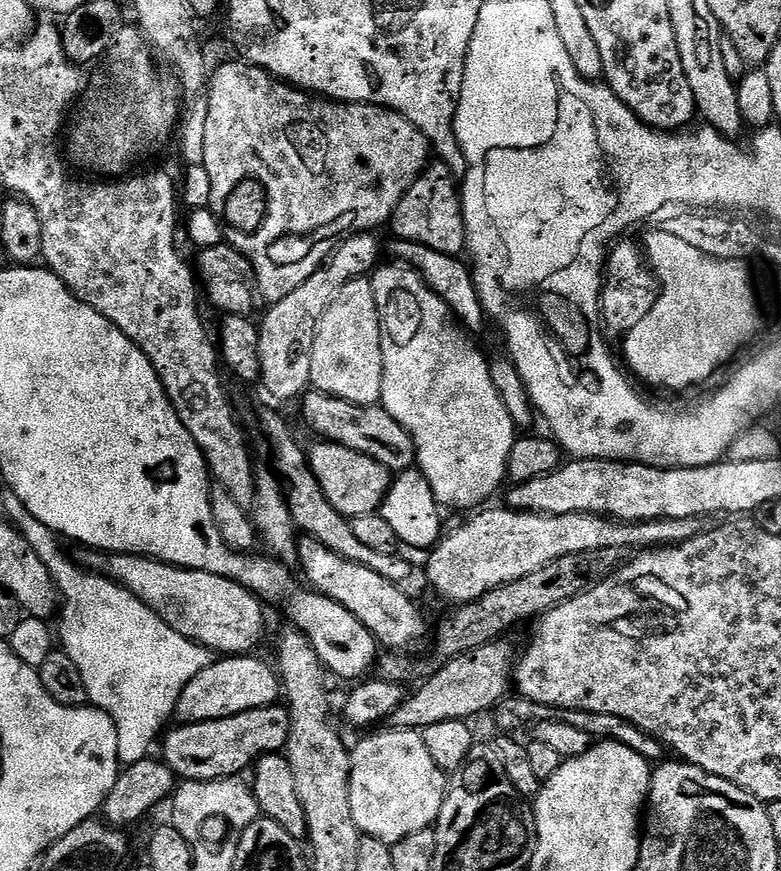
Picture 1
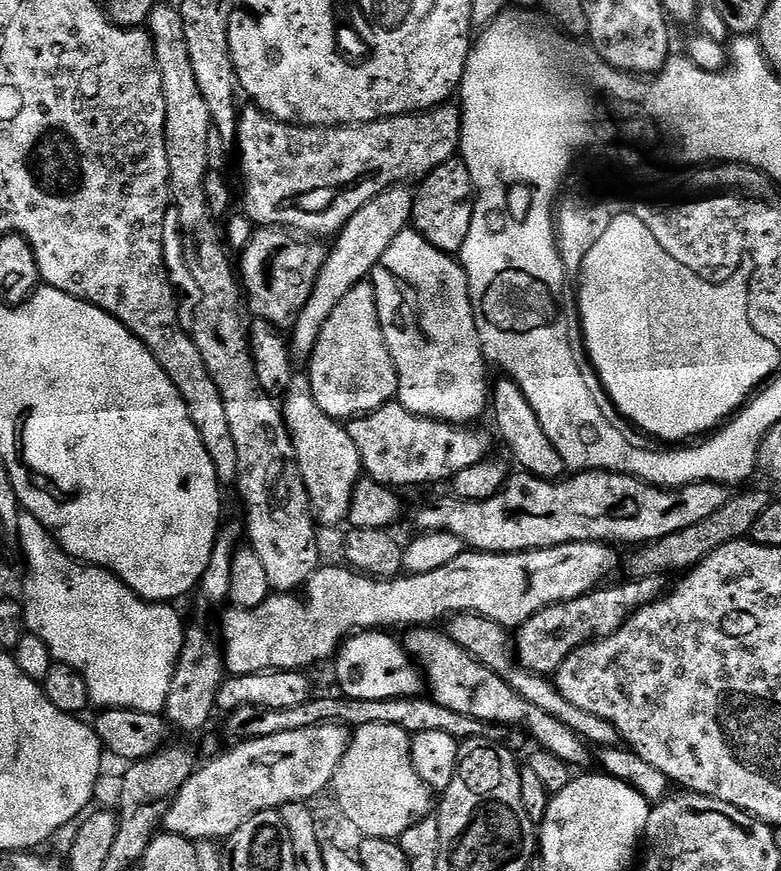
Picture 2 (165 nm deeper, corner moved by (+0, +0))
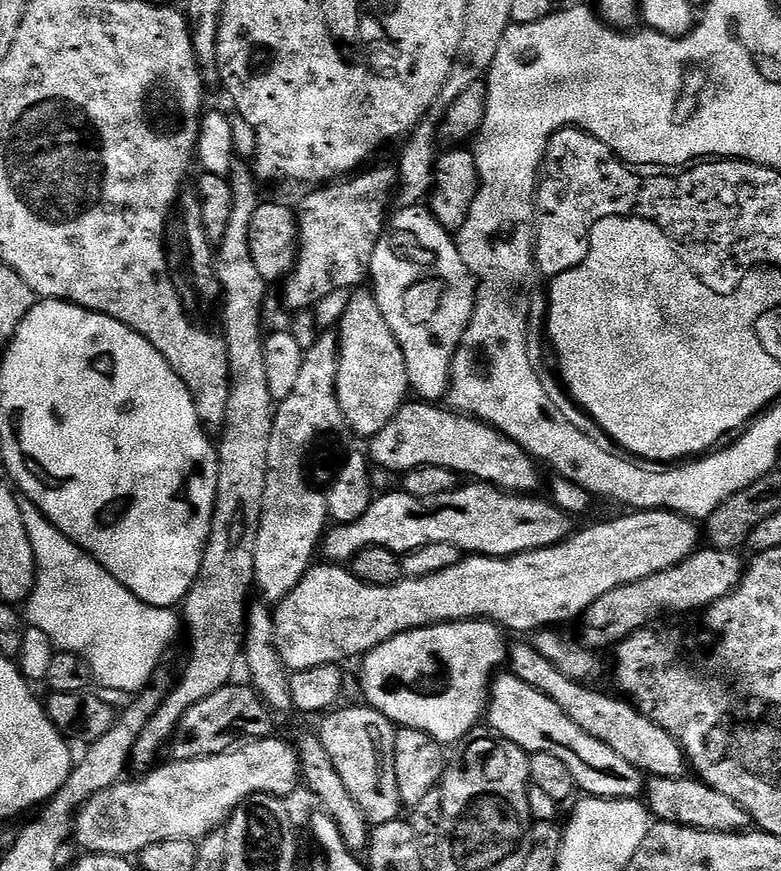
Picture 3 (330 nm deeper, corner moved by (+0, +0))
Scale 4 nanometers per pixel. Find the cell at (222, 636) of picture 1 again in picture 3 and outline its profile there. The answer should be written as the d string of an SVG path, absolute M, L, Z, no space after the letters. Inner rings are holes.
M632 510L624 515L628 516L620 516L617 520L608 520L605 524L592 524L589 528L582 529L581 532L580 529L573 531L567 540L549 548L539 548L533 552L523 552L517 556L478 556L468 554L459 560L456 565L452 565L446 570L440 570L426 576L402 578L396 584L391 584L385 588L362 582L347 567L337 566L331 562L317 563L308 569L308 573L304 575L302 582L298 582L298 586L294 586L294 590L290 590L290 594L285 600L279 601L275 605L276 645L280 651L282 662L288 667L289 673L310 670L314 666L326 666L327 664L343 665L345 663L344 660L352 660L355 656L356 659L362 658L370 650L382 646L382 642L386 642L403 632L409 632L415 628L430 628L433 624L453 624L456 620L490 620L493 624L507 630L509 633L512 631L529 632L529 634L532 634L537 630L547 629L549 626L564 626L560 624L574 619L575 616L576 619L583 617L584 611L594 602L598 602L598 598L602 598L602 594L606 594L618 586L626 586L630 582L638 582L642 578L650 578L650 574L658 574L662 570L670 570L670 566L678 566L691 552L697 551L698 545L701 543L699 540L702 540L702 532L698 527L697 521L686 516L679 516L677 512Z

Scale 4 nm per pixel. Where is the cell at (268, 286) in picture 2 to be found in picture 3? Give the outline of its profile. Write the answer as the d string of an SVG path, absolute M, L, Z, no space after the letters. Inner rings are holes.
M395 167L371 168L343 182L317 187L301 202L296 218L296 264L282 284L290 313L311 309L334 290L359 289L360 283L369 279L374 246L378 246L389 219L388 203L393 203L398 179Z

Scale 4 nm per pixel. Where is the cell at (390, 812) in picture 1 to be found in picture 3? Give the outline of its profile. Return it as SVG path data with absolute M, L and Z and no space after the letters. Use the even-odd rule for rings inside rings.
M344 707L329 711L321 719L325 719L318 729L322 746L326 746L326 754L330 754L330 762L334 762L338 778L342 778L346 790L350 790L350 798L354 798L369 825L395 820L402 812L398 778L394 774L394 738L397 725L387 720L377 708Z

